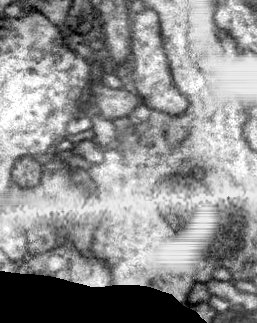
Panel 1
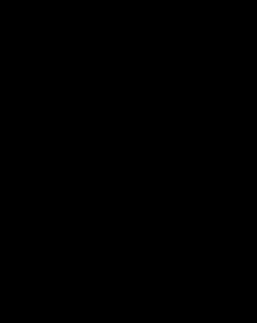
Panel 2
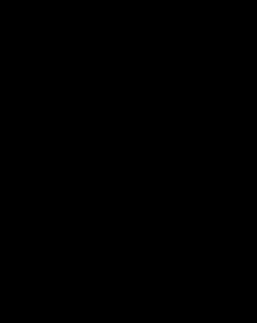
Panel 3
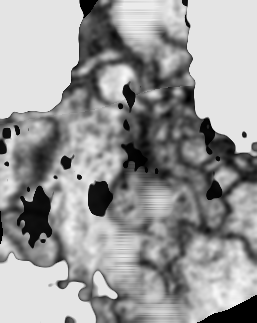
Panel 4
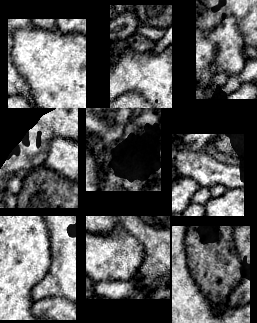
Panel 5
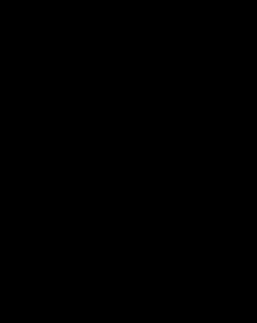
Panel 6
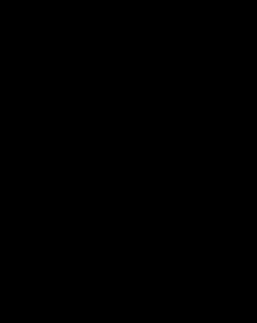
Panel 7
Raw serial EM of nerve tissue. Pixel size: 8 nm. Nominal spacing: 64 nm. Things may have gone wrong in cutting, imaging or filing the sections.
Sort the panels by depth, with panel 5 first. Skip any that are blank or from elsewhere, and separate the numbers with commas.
5, 4, 1

